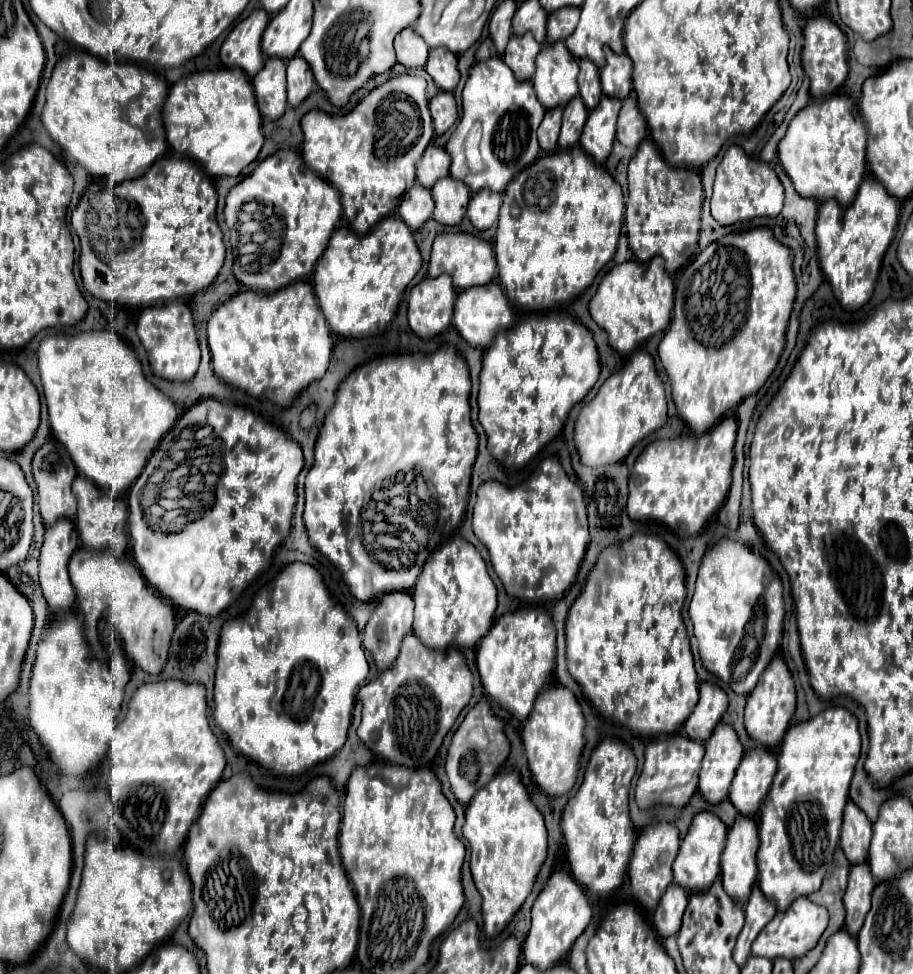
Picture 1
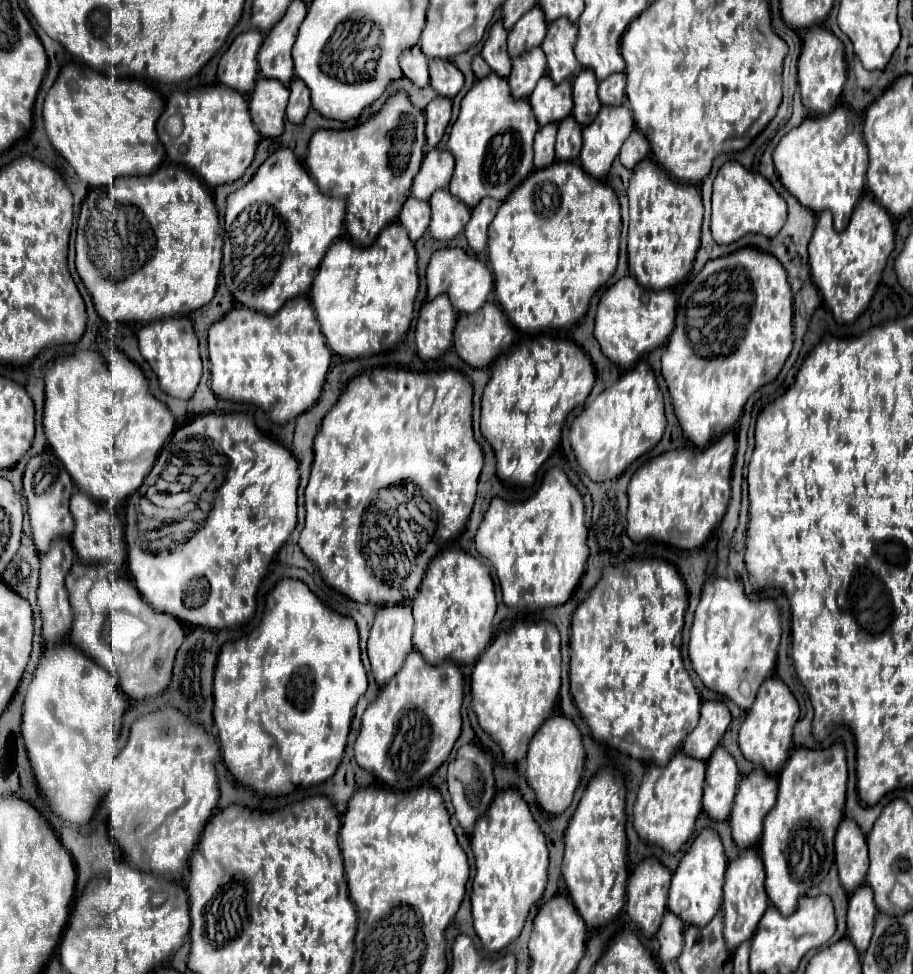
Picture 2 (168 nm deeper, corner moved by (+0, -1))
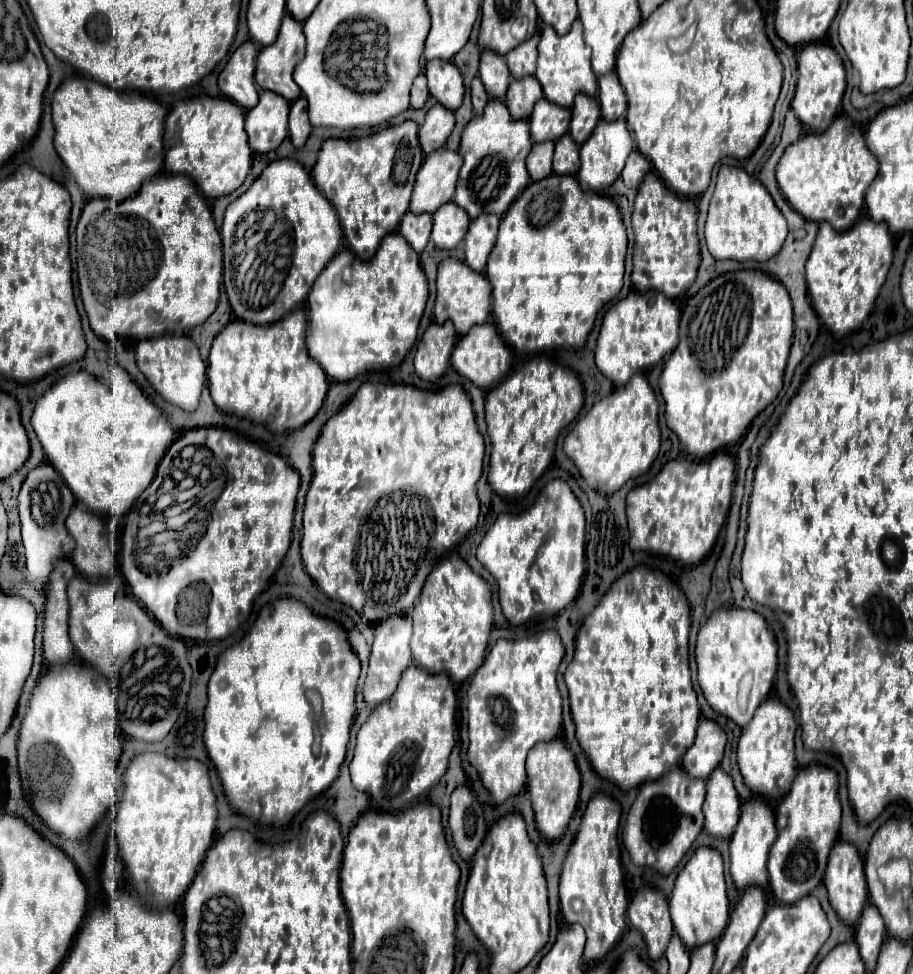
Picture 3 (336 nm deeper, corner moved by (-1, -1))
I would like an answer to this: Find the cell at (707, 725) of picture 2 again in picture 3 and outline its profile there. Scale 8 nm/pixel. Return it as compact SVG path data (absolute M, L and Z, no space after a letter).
M703 717L697 729L697 739L685 751L681 765L689 771L689 775L707 779L709 773L721 763L725 745L727 745L727 735L721 729L721 725L713 719Z

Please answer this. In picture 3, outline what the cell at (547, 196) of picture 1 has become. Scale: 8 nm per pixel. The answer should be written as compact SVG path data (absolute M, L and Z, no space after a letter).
M549 175L541 181L531 183L517 199L515 203L509 207L509 211L505 211L505 215L501 217L501 225L499 225L499 235L495 241L493 251L489 253L489 261L487 261L487 279L491 281L493 287L493 315L495 321L501 329L501 333L505 335L505 341L515 347L515 351L531 355L531 353L541 353L549 347L583 347L585 339L589 335L589 331L593 329L597 311L609 301L613 299L621 287L623 287L623 259L625 259L625 251L627 251L627 235L625 235L625 225L621 219L621 213L617 209L617 205L605 197L599 195L595 191L583 191L579 181L573 175Z

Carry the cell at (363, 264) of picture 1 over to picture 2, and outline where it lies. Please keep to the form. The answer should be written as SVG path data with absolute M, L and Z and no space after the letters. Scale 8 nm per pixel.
M390 223L380 231L372 247L360 249L346 239L332 243L312 283L310 299L332 353L344 359L358 359L396 349L410 331L416 293L418 269L414 243L400 223Z

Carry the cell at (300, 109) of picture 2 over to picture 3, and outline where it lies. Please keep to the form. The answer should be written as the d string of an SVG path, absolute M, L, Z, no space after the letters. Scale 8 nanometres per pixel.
M299 97L291 103L289 111L289 137L295 147L301 147L305 139L311 133L311 123L309 123L309 113L307 113L307 99Z

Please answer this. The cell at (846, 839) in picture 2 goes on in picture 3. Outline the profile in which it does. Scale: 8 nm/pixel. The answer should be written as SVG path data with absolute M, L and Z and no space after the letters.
M837 841L833 845L833 855L829 853L823 883L829 891L829 901L833 909L843 921L855 927L869 897L863 859L851 843Z

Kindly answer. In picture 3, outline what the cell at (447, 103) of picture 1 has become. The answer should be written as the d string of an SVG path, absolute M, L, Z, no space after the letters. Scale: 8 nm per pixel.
M437 103L427 111L425 121L419 129L419 141L421 141L425 155L429 155L445 145L453 125L455 125L455 115L447 107L441 107Z

